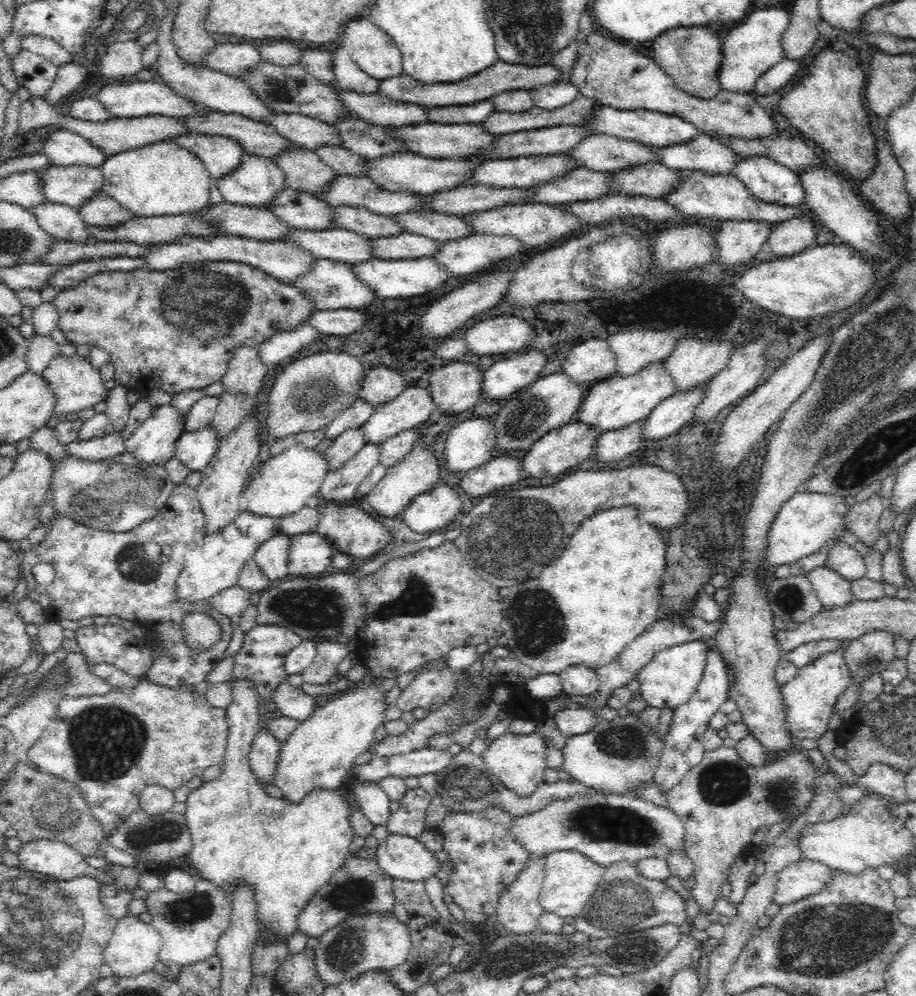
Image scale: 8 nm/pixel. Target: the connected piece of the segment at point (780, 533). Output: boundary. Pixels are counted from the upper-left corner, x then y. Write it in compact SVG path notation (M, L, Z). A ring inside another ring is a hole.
M796 491L790 500L780 506L769 529L765 562L774 568L794 565L800 559L821 550L831 539L842 539L847 512L842 497Z

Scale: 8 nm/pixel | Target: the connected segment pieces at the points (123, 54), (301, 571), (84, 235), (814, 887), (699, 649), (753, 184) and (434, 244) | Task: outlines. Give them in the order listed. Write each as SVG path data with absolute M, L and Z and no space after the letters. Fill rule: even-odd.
M138 39L124 43L114 43L104 47L102 56L98 56L102 62L100 74L104 78L122 78L143 70L143 53L145 48L137 44Z
M316 532L292 536L287 570L297 577L330 572L336 553L330 542Z
M42 202L42 204L38 204L29 210L30 213L34 213L34 219L41 226L41 229L52 235L52 238L72 242L90 241L90 234L86 231L88 224L84 222L81 214L78 213L78 209L52 202Z
M806 859L792 861L776 872L772 900L779 906L816 894L828 880L831 868Z
M696 639L656 652L652 661L634 674L639 694L646 704L654 708L676 708L688 702L703 677L710 648Z
M762 154L738 156L730 176L740 180L762 202L780 206L804 206L804 187L799 176Z
M408 231L396 236L370 240L372 257L380 260L406 260L430 257L438 250L438 240Z

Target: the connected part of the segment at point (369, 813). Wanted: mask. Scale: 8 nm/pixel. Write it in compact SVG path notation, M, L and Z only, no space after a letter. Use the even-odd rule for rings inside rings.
M358 781L352 782L354 793L353 804L366 816L374 826L388 822L391 813L388 809L388 795L380 788L377 782Z

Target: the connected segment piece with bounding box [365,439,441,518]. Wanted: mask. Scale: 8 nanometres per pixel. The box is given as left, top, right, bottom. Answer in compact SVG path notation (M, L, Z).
M416 439L410 452L398 464L386 469L386 474L382 476L378 484L366 494L366 500L378 514L382 514L386 518L400 517L403 510L410 506L414 498L432 490L438 484L440 472L440 464L432 447L426 445L424 441Z

